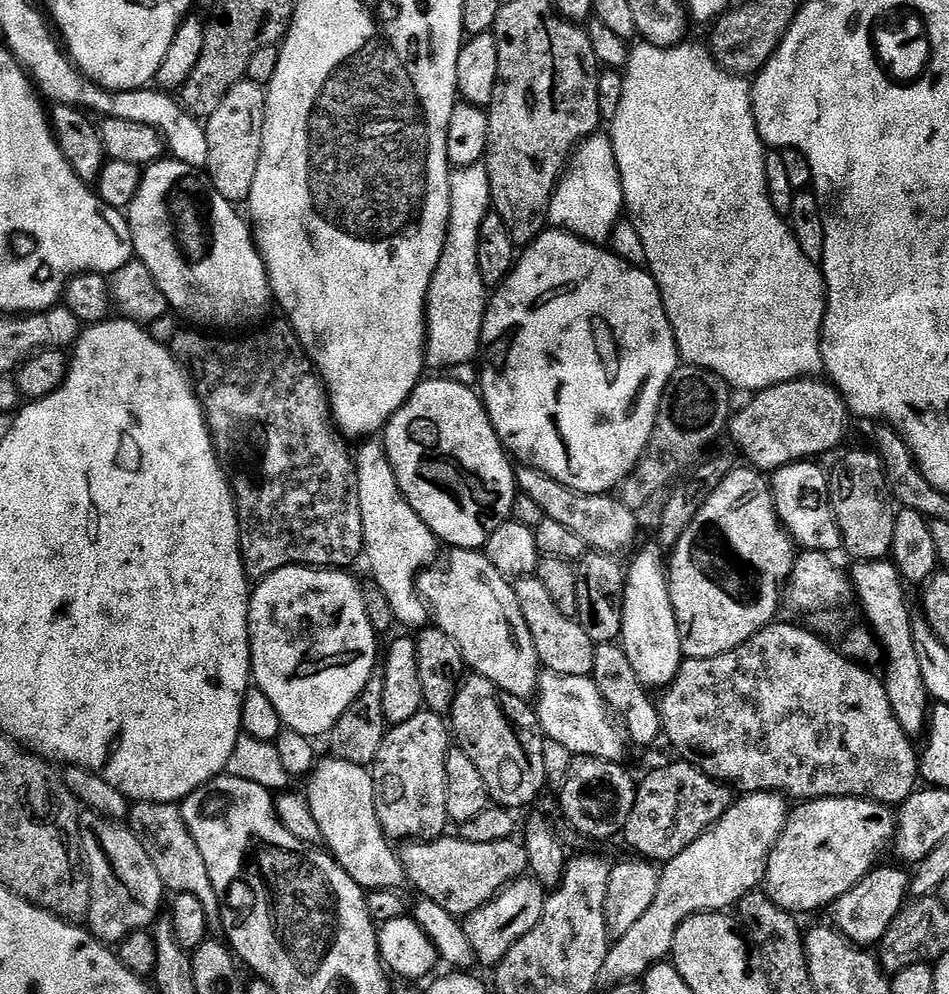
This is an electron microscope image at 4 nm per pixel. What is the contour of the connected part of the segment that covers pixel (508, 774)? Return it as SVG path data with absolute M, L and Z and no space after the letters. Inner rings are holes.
M475 674L469 675L469 680L465 684L461 683L456 690L456 697L452 699L452 707L450 709L450 728L458 739L458 747L466 754L470 754L470 759L474 761L474 766L478 766L478 770L482 773L482 778L486 778L486 786L488 787L488 795L497 805L503 806L509 810L520 810L523 804L532 804L536 800L536 795L544 788L544 744L546 745L546 737L544 729L540 727L540 720L536 716L535 707L525 697L515 696L506 690L499 688L494 682L490 682L485 676Z

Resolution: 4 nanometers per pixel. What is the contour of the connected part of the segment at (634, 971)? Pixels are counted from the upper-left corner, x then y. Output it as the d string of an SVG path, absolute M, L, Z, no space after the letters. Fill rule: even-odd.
M776 790L749 792L741 797L693 844L688 844L682 854L663 865L658 894L654 894L650 910L609 947L604 963L609 973L612 971L616 978L643 977L652 964L671 953L676 927L685 918L698 912L731 909L731 904L737 905L747 892L755 892L764 884L768 856L789 818L790 804Z

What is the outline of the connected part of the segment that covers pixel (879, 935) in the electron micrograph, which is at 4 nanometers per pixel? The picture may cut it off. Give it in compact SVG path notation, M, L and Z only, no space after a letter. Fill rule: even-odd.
M877 866L865 874L845 896L840 897L834 905L835 923L853 944L861 946L879 945L894 918L900 913L910 896L910 876L900 868L883 868Z

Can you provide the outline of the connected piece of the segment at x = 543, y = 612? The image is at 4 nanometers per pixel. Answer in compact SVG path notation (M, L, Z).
M525 575L515 581L518 606L522 606L522 618L530 626L530 638L536 647L536 659L549 672L558 672L567 676L591 676L596 644L582 630L579 620L562 614L554 606L554 598L546 591L546 586L536 575Z

